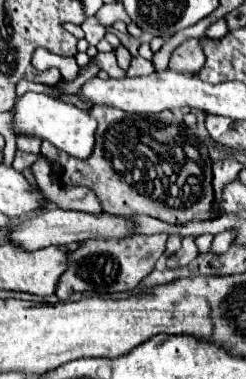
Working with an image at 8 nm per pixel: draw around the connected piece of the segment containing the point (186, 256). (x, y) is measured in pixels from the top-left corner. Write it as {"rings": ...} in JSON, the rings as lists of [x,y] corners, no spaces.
{"rings":[[[184,237],[182,247],[180,247],[174,255],[168,257],[166,267],[168,267],[168,269],[184,267],[184,265],[188,265],[196,255],[198,255],[198,247],[196,247],[196,243],[194,243],[194,237]]]}

